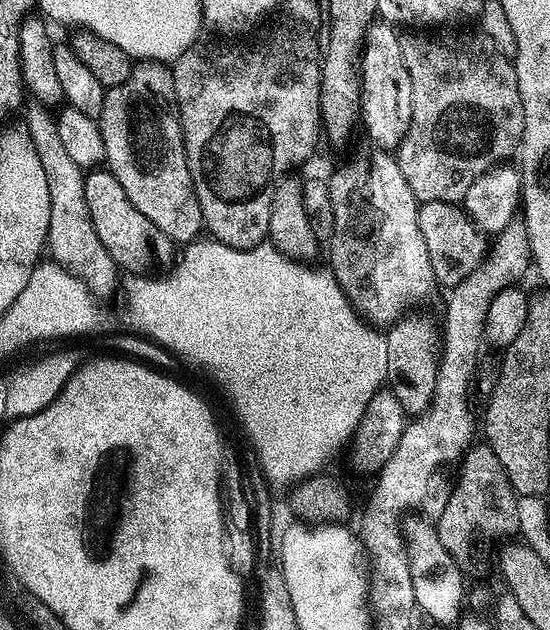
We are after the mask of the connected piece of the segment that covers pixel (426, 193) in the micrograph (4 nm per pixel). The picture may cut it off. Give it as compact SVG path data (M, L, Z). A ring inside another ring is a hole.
M405 33L401 35L401 48L403 49L403 65L407 65L407 69L411 73L411 97L413 104L411 105L411 125L409 132L403 137L401 146L396 148L395 158L399 169L403 173L403 177L407 181L407 185L411 185L411 193L415 193L415 197L421 203L427 201L443 201L444 203L460 204L465 198L467 189L471 189L471 185L479 177L483 177L483 173L487 173L491 168L504 164L509 154L518 150L521 142L521 134L525 131L525 110L523 109L523 101L519 93L519 81L517 80L517 69L514 60L495 45L495 41L484 33L477 33L474 39L469 39L464 43L459 36L453 35L448 39L445 35L433 35L437 33Z

